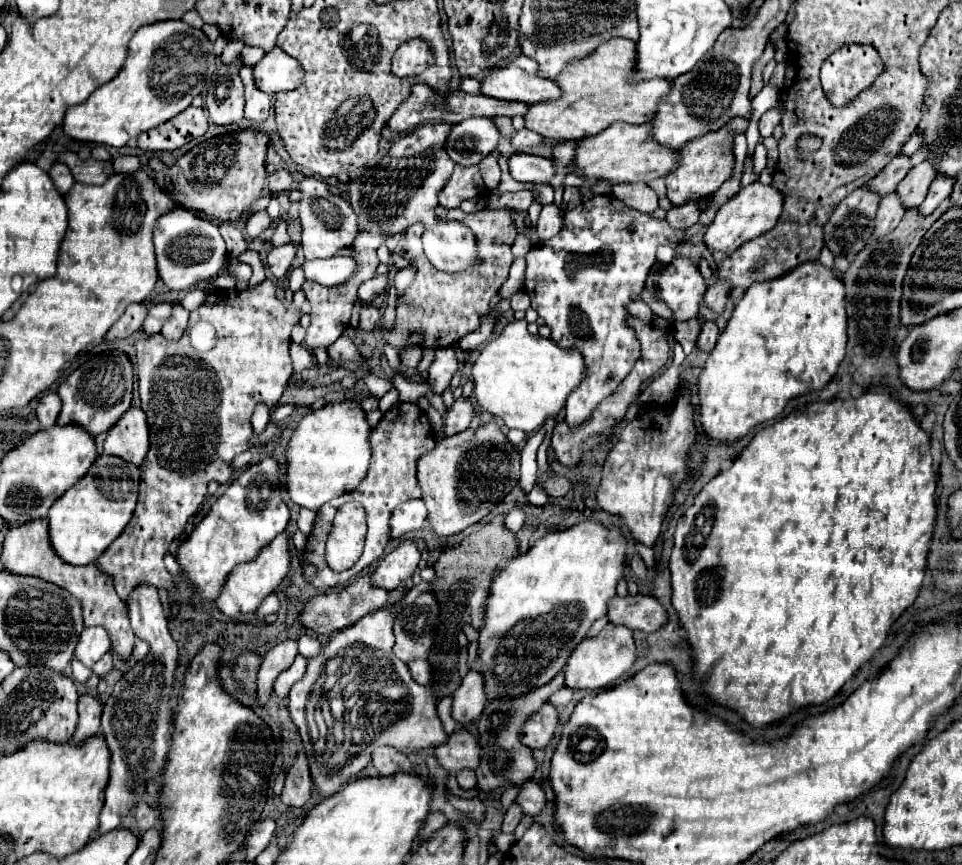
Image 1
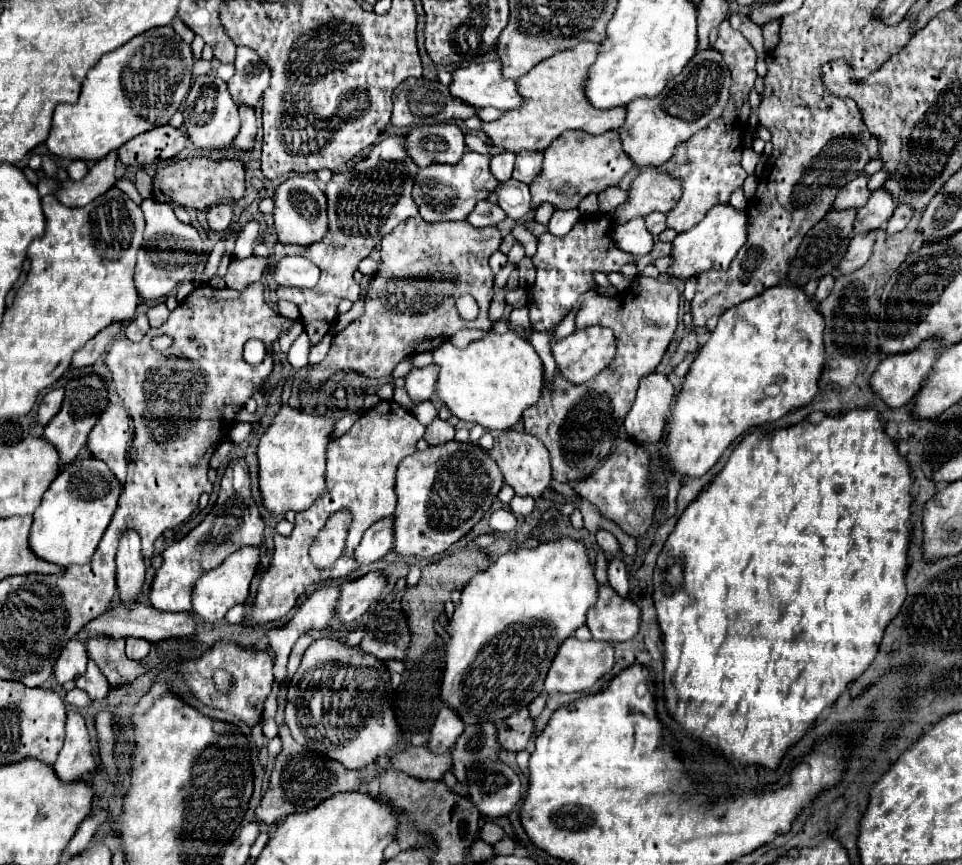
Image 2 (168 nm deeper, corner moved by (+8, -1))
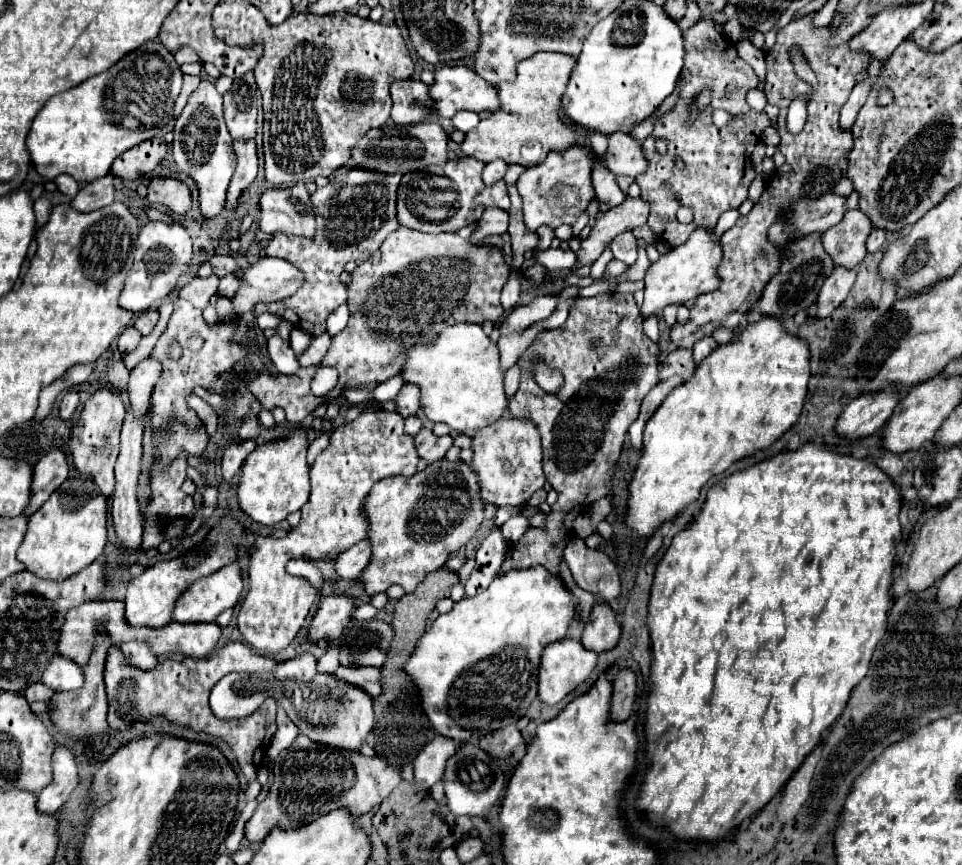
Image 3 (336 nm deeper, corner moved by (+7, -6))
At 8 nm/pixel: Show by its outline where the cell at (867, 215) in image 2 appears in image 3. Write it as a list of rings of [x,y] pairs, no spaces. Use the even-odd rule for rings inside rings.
[[[847,210],[839,226],[823,232],[821,242],[835,266],[853,270],[863,262],[867,254],[865,240],[869,232],[871,222],[867,222],[867,216],[861,214],[861,210]]]

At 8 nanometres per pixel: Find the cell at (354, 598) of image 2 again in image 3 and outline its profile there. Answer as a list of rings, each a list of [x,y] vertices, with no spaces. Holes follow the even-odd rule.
[[[323,596],[313,620],[307,626],[307,642],[339,638],[351,618],[353,600],[347,596]]]

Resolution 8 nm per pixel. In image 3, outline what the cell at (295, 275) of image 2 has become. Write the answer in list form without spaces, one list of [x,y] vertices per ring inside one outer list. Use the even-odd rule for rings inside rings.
[[[261,256],[255,264],[237,274],[241,284],[233,296],[237,316],[243,316],[259,302],[273,302],[287,298],[303,284],[303,274],[281,258]]]

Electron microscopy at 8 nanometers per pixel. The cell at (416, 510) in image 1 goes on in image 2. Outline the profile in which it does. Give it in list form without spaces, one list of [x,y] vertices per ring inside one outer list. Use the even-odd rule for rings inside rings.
[[[394,515],[384,521],[376,521],[370,529],[366,529],[362,543],[356,549],[356,557],[360,565],[368,565],[376,559],[382,559],[394,545]]]

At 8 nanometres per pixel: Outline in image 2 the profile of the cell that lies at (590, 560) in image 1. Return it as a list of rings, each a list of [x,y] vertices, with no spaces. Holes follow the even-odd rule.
[[[572,537],[544,541],[534,549],[516,549],[500,555],[486,571],[470,579],[448,623],[450,641],[446,649],[442,701],[456,709],[466,723],[500,723],[520,707],[526,707],[544,691],[544,679],[558,647],[586,623],[586,613],[596,601],[598,581],[594,577],[594,563],[588,547]]]

